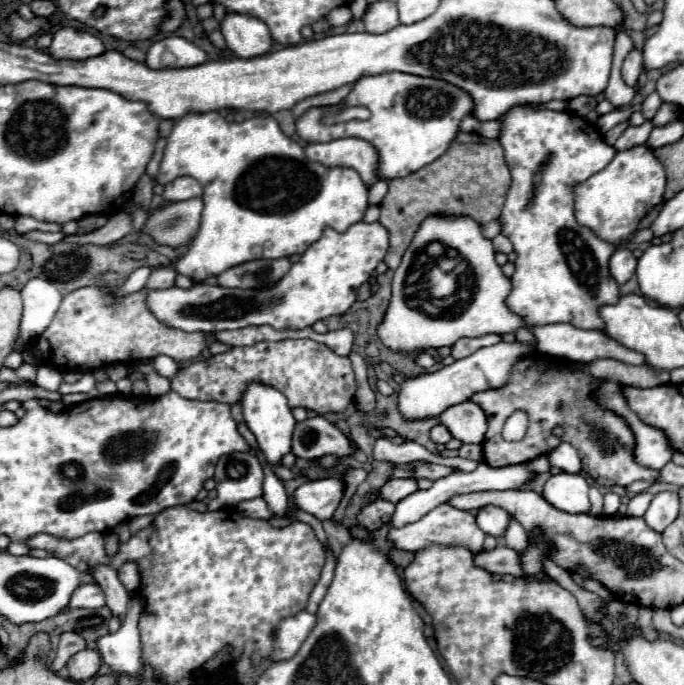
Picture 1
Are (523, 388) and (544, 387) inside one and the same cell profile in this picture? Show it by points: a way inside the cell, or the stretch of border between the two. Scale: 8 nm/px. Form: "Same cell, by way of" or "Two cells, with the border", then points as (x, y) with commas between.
Same cell, by way of (533, 392)

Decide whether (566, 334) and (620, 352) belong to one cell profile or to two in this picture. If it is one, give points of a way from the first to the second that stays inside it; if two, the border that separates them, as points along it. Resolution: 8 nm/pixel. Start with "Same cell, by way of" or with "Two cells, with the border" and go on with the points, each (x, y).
Same cell, by way of (570, 332)

